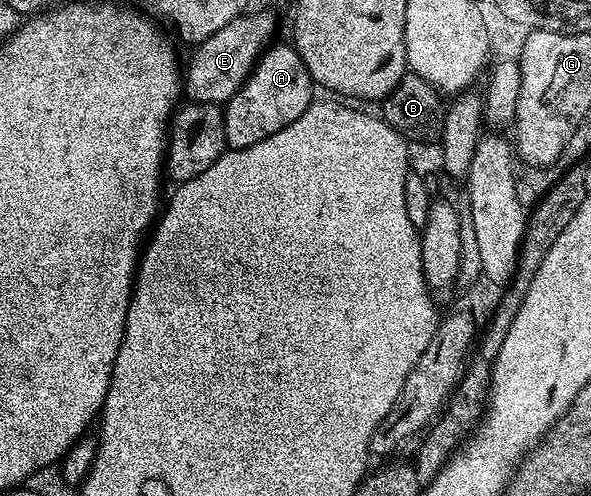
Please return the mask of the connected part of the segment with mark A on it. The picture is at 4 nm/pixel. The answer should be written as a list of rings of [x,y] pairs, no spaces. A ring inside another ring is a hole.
[[[270,45],[256,61],[249,78],[232,99],[224,103],[225,141],[230,150],[251,148],[251,144],[259,144],[259,140],[267,140],[267,136],[275,136],[279,128],[287,128],[291,120],[299,120],[303,112],[315,101],[315,83],[307,72],[307,64],[299,56],[292,45]]]

